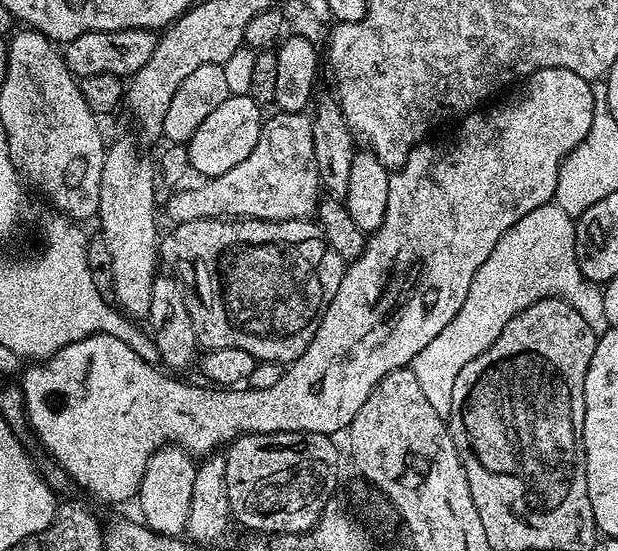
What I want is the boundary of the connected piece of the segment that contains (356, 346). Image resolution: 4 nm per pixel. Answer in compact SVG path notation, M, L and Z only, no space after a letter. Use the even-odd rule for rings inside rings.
M540 68L528 77L521 79L520 84L515 85L505 97L498 101L486 108L491 108L491 110L482 108L471 110L457 123L457 126L459 125L458 146L454 146L450 150L450 170L434 170L434 146L430 140L423 140L412 148L408 160L404 160L404 164L391 173L388 184L388 208L384 208L384 220L380 224L380 228L376 228L365 239L361 256L351 261L346 267L345 274L337 279L330 295L330 302L326 305L326 311L320 320L320 328L316 328L316 336L312 336L312 344L308 344L305 352L296 361L285 367L283 376L276 384L272 385L272 388L255 390L251 388L215 388L210 384L193 386L190 382L181 382L178 379L181 377L171 376L169 373L163 372L155 363L145 362L140 356L136 356L136 352L132 348L128 348L128 344L124 344L124 340L116 340L116 336L108 336L107 334L93 334L84 340L76 340L72 344L60 348L60 352L56 352L52 357L39 361L37 364L27 365L20 374L22 395L26 401L26 418L29 427L32 430L34 428L35 432L38 433L43 448L54 457L51 459L57 465L63 466L75 483L79 482L80 485L87 486L96 497L103 498L106 502L126 502L129 498L131 501L137 495L140 484L144 480L144 472L148 468L148 460L161 446L167 444L181 446L191 456L199 456L198 454L210 456L221 451L240 434L316 432L317 434L334 436L337 435L337 430L345 431L349 427L350 421L356 416L356 412L360 412L364 400L368 400L372 388L376 388L376 384L380 380L384 380L384 376L388 376L388 372L409 367L413 363L414 357L420 352L420 348L425 348L444 329L444 324L448 324L452 320L452 316L456 316L460 304L464 304L464 296L468 296L468 284L472 284L472 276L476 276L476 268L480 268L480 264L484 264L484 260L488 260L488 256L492 256L500 236L504 236L504 232L508 232L508 228L512 228L512 224L516 224L516 220L520 220L520 216L528 216L528 212L532 212L532 208L540 208L553 199L556 192L556 180L563 160L578 147L580 140L584 140L584 136L588 134L588 128L592 128L594 87L591 79L576 76L576 72L572 72L568 68Z

